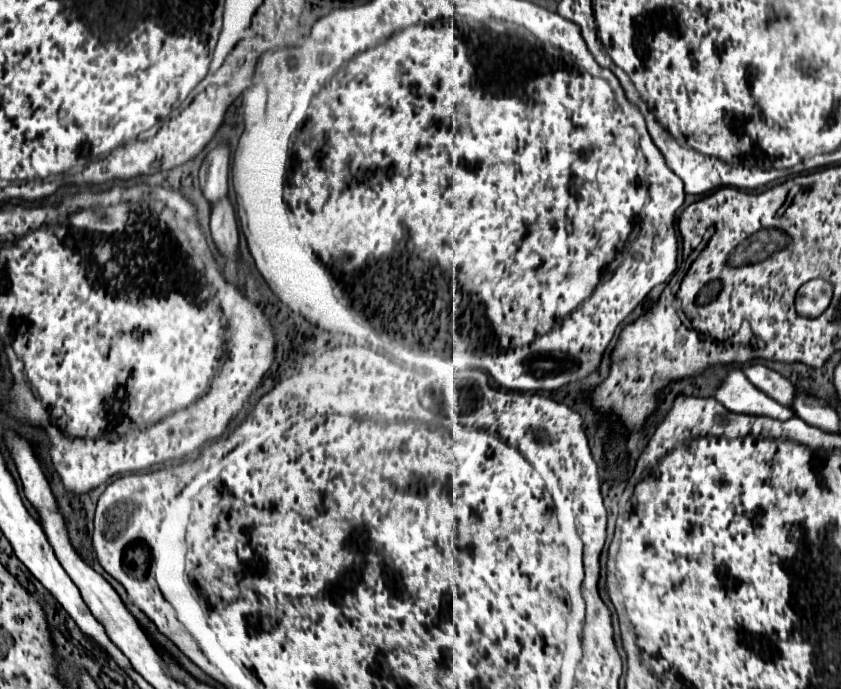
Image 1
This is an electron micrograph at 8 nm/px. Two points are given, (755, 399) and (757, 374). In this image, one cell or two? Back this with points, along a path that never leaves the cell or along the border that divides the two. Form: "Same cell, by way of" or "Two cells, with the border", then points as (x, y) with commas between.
Two cells, with the border (739, 367), (744, 376), (756, 388), (765, 392), (770, 398), (777, 400), (780, 404), (791, 407)

